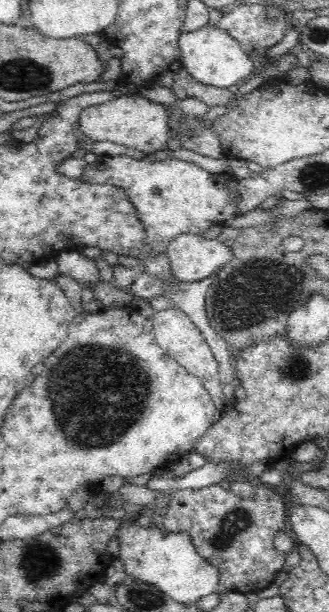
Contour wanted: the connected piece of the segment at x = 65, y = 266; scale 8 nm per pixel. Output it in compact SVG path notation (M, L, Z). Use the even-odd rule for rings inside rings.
M70 249L60 250L54 256L60 272L82 283L85 288L89 288L89 285L101 279L99 269L94 259L91 258L82 254L79 250Z

